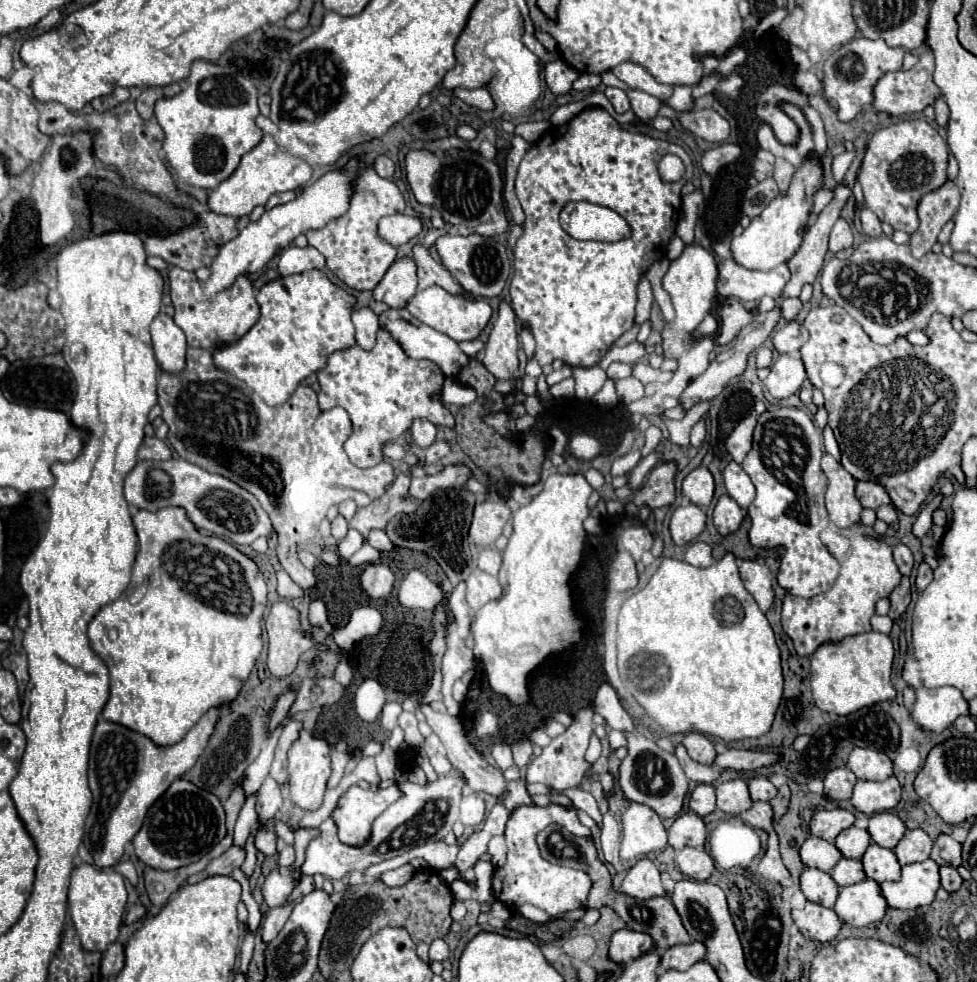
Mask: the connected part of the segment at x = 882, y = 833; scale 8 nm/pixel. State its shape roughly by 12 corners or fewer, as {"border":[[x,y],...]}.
{"border":[[891,812],[873,814],[867,830],[875,844],[895,848],[907,828]]}

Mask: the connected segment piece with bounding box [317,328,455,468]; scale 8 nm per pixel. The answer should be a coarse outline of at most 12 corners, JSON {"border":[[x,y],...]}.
{"border":[[381,328],[335,350],[321,410],[347,410],[351,464],[371,468],[413,420],[453,426],[445,376]]}

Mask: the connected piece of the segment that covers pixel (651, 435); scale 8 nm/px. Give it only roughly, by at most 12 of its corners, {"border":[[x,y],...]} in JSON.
{"border":[[657,426],[645,430],[645,444],[641,458],[649,456],[661,442],[661,430]]}

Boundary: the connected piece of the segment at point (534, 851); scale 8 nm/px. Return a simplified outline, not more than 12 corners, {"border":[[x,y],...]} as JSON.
{"border":[[521,806],[505,830],[493,896],[559,916],[587,902],[585,872],[543,860],[551,824],[592,838],[565,806]]}

